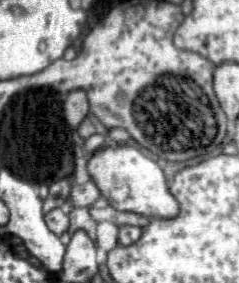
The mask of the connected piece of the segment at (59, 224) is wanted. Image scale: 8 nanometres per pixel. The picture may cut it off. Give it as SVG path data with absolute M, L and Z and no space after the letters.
M55 208L55 210L47 212L45 214L45 222L57 236L67 232L67 228L69 228L69 218L67 218L67 214L61 208Z

